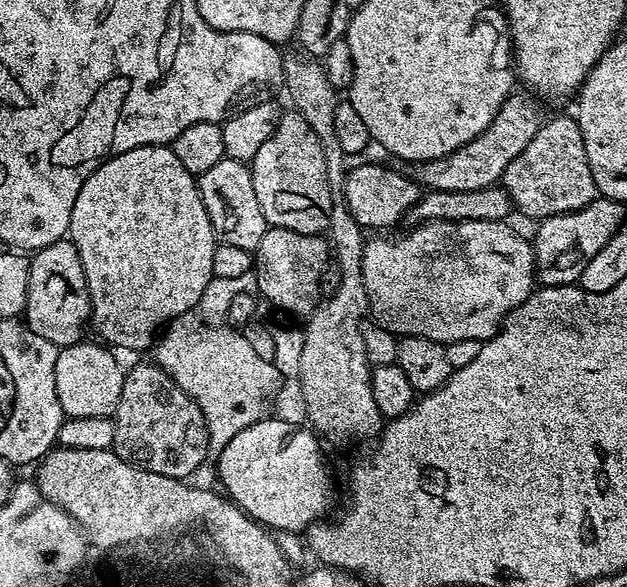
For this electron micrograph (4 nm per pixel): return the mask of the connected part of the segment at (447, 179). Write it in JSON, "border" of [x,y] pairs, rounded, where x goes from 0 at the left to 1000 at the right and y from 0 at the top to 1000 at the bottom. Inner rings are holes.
{"border":[[[817,155],[815,164],[793,187],[793,201],[754,242],[742,242],[722,262],[710,269],[686,273],[683,279],[667,281],[659,293],[660,305],[681,324],[774,324],[791,319],[805,296],[805,283],[850,242],[863,210],[860,175],[855,165],[836,155]]]}

